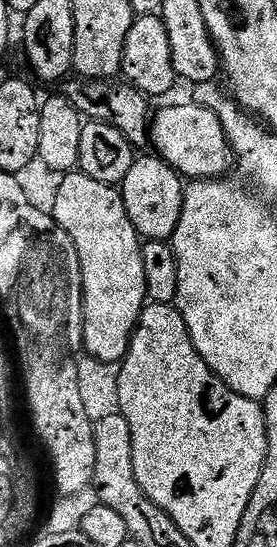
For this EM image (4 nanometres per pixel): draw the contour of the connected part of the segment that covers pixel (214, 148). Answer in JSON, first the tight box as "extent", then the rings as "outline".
{"extent":[148,105,232,179],"outline":[[[166,105],[153,114],[148,134],[153,152],[186,179],[222,179],[232,169],[232,154],[218,116],[203,105]]]}

